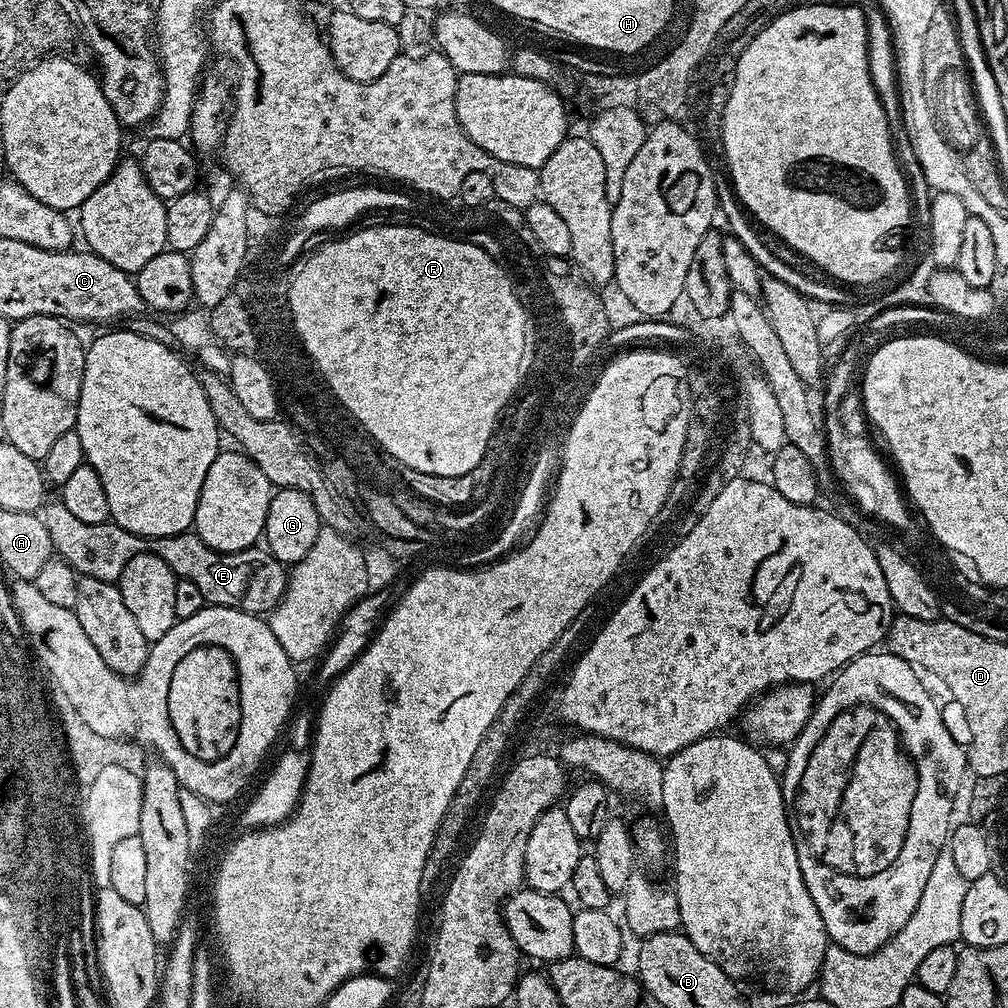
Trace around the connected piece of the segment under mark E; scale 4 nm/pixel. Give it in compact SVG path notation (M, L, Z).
M59 502L49 503L43 509L42 519L52 539L57 557L69 564L80 576L98 578L116 584L126 562L143 552L153 552L182 580L194 582L202 590L205 601L218 608L237 608L253 614L268 614L279 604L288 589L288 572L285 565L273 558L264 546L253 546L241 552L216 552L195 531L178 536L154 536L145 539L114 523L91 524L74 518L70 510Z

